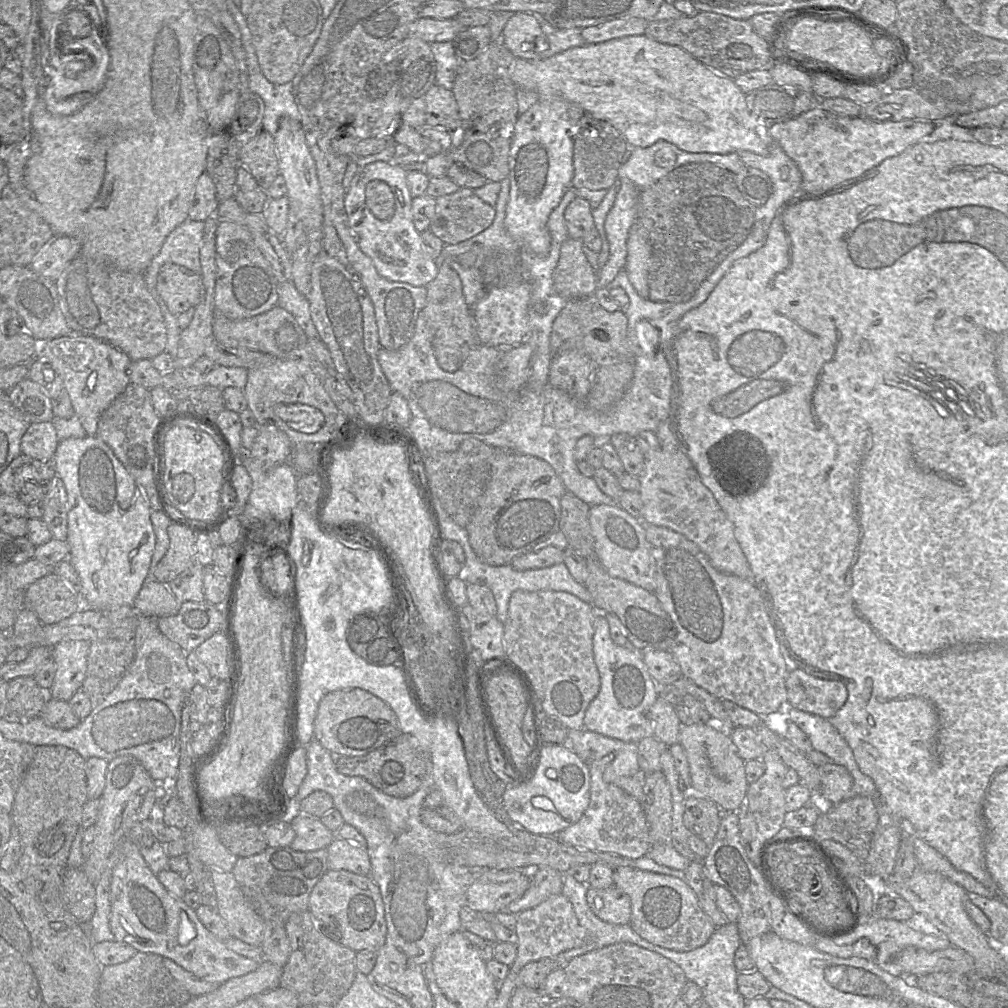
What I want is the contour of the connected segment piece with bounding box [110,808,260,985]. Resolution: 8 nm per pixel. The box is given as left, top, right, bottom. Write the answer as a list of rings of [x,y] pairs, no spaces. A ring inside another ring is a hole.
[[[160,808],[155,815],[136,824],[120,842],[120,859],[113,868],[110,884],[110,929],[115,940],[131,945],[137,952],[170,959],[196,977],[218,985],[254,971],[260,961],[228,949],[202,924],[183,898],[173,897],[159,882],[139,851],[140,835],[144,831],[149,831],[162,844],[183,835],[182,830],[163,823]]]

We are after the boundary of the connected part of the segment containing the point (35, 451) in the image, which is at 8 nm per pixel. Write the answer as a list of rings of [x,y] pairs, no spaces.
[[[52,422],[31,424],[21,442],[23,455],[52,463],[59,440]]]

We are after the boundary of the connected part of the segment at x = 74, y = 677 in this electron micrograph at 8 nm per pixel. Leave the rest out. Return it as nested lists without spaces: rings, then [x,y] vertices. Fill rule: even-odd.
[[[67,640],[52,648],[56,674],[52,687],[45,691],[48,698],[68,702],[78,690],[81,690],[87,676],[90,643],[86,640]]]

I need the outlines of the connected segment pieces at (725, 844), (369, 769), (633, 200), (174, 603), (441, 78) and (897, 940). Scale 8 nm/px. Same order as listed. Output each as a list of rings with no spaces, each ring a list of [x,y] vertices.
[[[721,810],[719,828],[708,854],[702,859],[706,877],[713,883],[728,890],[740,906],[741,914],[736,921],[741,944],[771,931],[770,893],[765,887],[762,874],[748,858],[741,842],[739,818],[736,811]]]
[[[402,733],[363,756],[337,757],[334,765],[339,773],[360,776],[382,793],[395,798],[412,795],[431,774],[430,753],[424,752],[414,739]]]
[[[659,140],[648,147],[631,148],[629,159],[619,168],[620,189],[617,193],[614,205],[605,221],[605,231],[610,245],[609,258],[603,268],[597,273],[598,287],[608,287],[617,274],[626,269],[627,240],[629,232],[637,220],[638,202],[640,194],[656,181],[673,171],[674,169],[689,164],[711,162],[734,174],[739,173],[745,164],[738,153],[714,154],[714,153],[690,153],[683,151],[674,144]]]
[[[148,576],[132,607],[140,616],[160,618],[175,615],[181,604],[166,584]]]
[[[432,42],[430,49],[436,62],[435,84],[452,90],[457,72],[466,61],[457,56],[451,42]]]
[[[865,918],[851,931],[830,939],[837,945],[851,945],[861,938],[868,939],[876,948],[875,962],[880,967],[886,962],[891,962],[907,947],[932,952],[951,946],[945,935],[925,935],[908,928],[904,922],[880,918]]]

